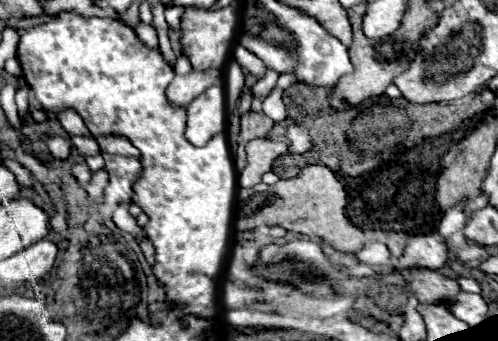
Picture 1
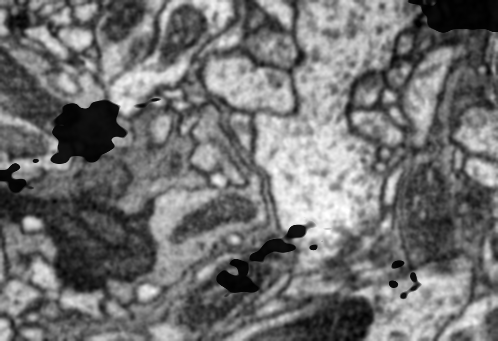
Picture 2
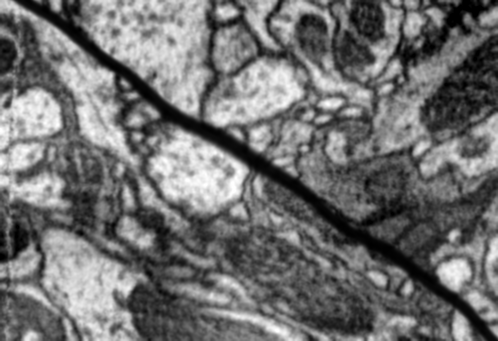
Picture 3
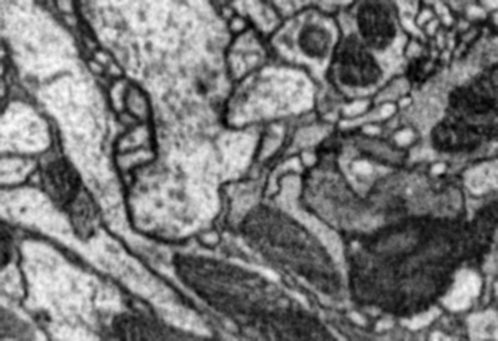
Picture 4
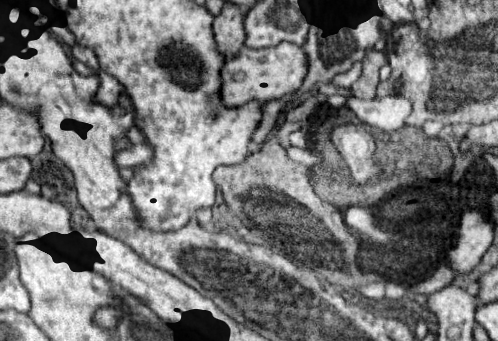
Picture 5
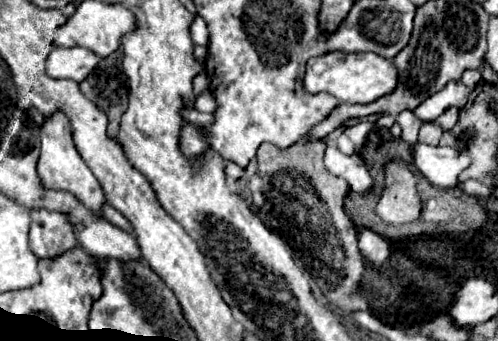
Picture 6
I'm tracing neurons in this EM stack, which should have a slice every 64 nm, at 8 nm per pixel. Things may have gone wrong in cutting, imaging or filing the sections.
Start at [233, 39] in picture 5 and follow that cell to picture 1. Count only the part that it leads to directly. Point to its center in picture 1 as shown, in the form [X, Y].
[185, 88]

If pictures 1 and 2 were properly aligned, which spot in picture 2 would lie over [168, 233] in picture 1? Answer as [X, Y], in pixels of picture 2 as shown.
[369, 193]

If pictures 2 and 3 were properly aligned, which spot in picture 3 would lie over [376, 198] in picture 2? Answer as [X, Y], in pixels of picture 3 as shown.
[141, 180]

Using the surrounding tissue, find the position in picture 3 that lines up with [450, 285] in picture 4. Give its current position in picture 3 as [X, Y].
[448, 263]

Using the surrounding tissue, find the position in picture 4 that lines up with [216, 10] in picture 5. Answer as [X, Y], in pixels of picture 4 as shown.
[241, 21]

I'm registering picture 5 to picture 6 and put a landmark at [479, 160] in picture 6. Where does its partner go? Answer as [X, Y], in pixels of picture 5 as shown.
[424, 93]

